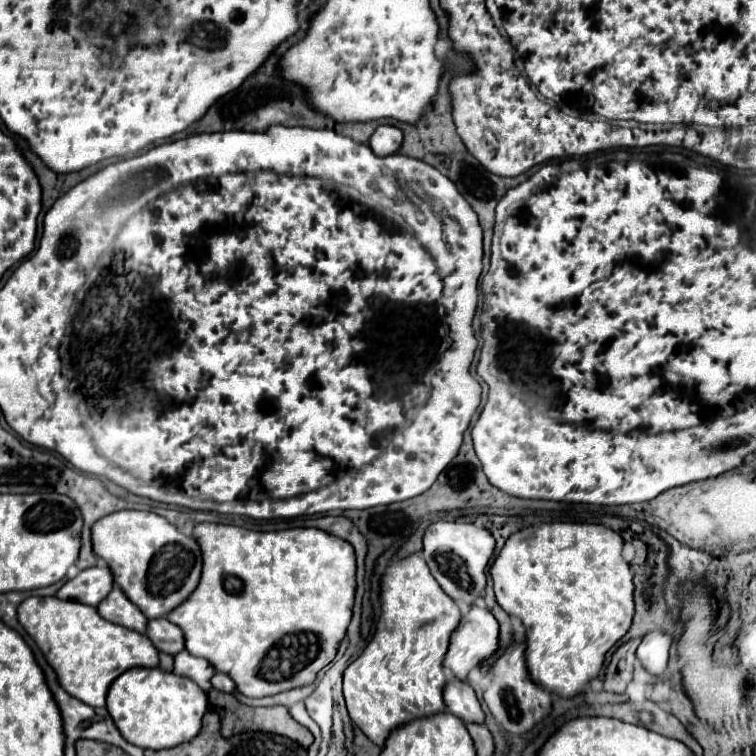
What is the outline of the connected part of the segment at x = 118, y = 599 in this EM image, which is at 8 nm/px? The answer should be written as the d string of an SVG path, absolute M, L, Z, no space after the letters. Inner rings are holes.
M115 585L111 589L111 593L105 597L105 601L101 601L101 605L97 605L99 615L103 615L103 619L123 625L127 629L135 629L137 633L145 633L145 625L147 625L147 617L137 609L137 605L133 605L125 593Z

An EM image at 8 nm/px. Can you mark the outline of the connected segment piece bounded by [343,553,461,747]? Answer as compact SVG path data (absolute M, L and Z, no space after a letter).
M413 553L397 563L391 563L381 577L381 615L375 625L375 635L365 647L365 651L353 661L343 673L343 695L347 703L347 711L351 721L379 747L385 745L389 731L395 727L409 723L417 717L427 717L445 709L443 703L443 687L449 681L449 673L445 671L443 655L449 647L449 637L453 629L459 625L461 611L455 601L443 593L439 583L433 579L427 563L419 553Z

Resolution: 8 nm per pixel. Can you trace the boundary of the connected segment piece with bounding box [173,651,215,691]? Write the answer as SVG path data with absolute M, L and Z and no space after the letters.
M187 651L177 653L173 659L175 659L173 673L193 679L193 681L195 681L201 689L205 689L205 691L211 689L209 679L213 677L215 669L209 665L209 661L205 661L205 659L201 659L201 657L195 657L195 655L187 653Z

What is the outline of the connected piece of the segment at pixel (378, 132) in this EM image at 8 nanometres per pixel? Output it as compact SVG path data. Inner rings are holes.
M379 125L367 141L367 145L379 157L387 157L387 155L397 153L401 143L403 143L403 133L401 133L401 129L393 127L393 125Z

